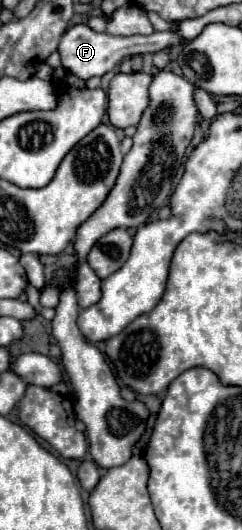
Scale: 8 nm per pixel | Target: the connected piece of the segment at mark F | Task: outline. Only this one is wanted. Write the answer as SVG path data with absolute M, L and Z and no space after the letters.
M74 24L72 28L68 28L64 32L64 36L60 40L58 52L62 56L62 64L60 64L60 68L54 70L54 78L62 80L66 76L66 72L72 72L72 74L76 74L82 80L88 80L90 76L102 76L102 74L110 72L114 66L118 66L124 58L128 58L132 54L158 52L158 50L162 50L166 46L176 46L180 42L182 42L182 38L178 38L172 32L154 32L150 36L120 38L120 36L112 36L108 32L96 32L88 24Z

